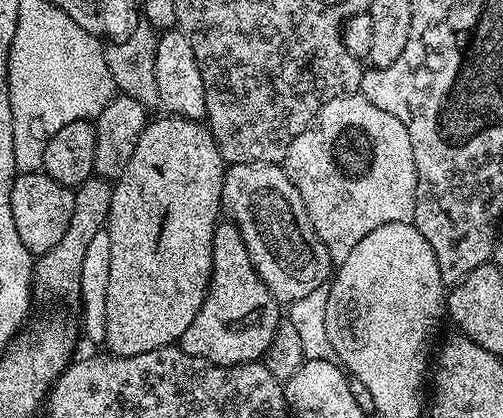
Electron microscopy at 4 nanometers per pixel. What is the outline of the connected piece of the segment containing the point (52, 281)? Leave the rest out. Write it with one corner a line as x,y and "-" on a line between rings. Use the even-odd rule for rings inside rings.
91,177
76,187
73,196
73,211
71,224
67,224
67,232
55,248
40,255
33,263
33,297
41,302
73,302
80,303
80,272
82,271
83,256
95,234
106,229
111,208
113,187
110,179

